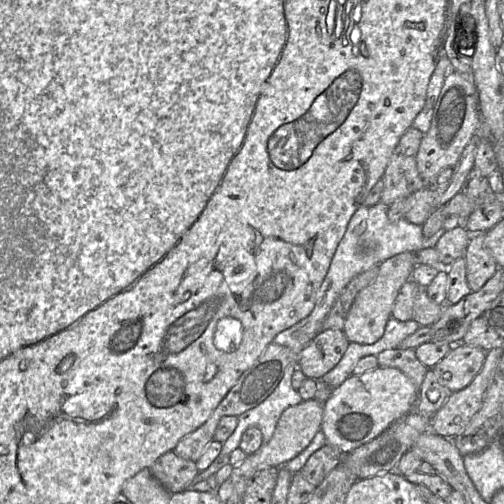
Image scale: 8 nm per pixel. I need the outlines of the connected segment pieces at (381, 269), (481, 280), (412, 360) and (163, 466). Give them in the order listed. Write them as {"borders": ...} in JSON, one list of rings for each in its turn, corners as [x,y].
{"borders":[[[[412,252],[397,254],[378,265],[377,277],[357,294],[346,318],[344,333],[350,342],[373,344],[383,336],[396,297],[403,284],[411,280],[414,268],[415,253]]],[[[485,232],[472,234],[464,255],[466,279],[472,292],[480,290],[499,268],[485,248],[484,239]]],[[[388,349],[379,353],[377,358],[380,367],[399,369],[411,379],[417,391],[420,390],[429,368],[417,358],[415,349]]],[[[173,450],[160,456],[148,469],[170,494],[189,489],[199,473],[196,462],[177,456]]]]}

